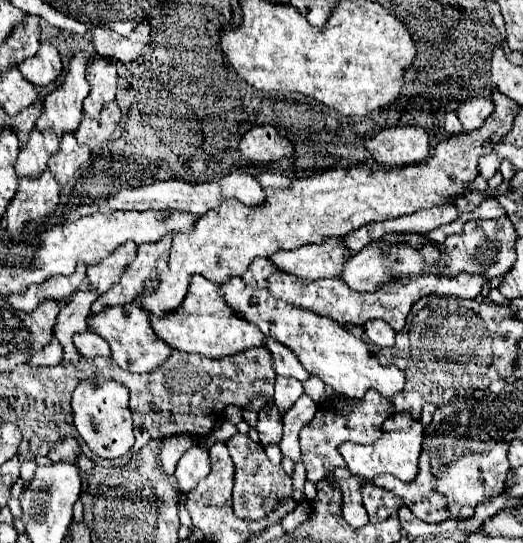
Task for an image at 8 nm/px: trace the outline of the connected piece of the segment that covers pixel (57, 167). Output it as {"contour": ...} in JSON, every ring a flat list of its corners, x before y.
{"contour":[[64,133,58,151,48,161,48,167,56,175,58,183,66,185,68,179,76,173,76,169,84,161,88,161,88,157,90,157,90,149,86,145,78,145,74,133]]}

